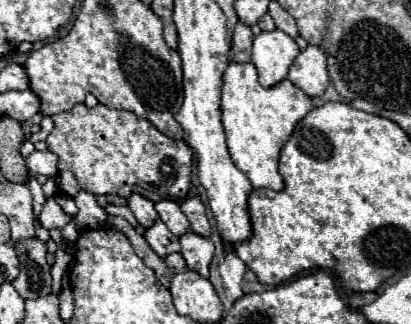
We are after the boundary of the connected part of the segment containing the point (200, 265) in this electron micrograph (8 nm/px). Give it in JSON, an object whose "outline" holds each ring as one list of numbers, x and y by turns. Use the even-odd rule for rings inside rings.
{"outline":[[186,232,180,236,180,246,182,246,182,256,186,260,188,270,198,272,202,278,208,278,208,268,214,256,214,244,210,238,198,236,194,232]]}

